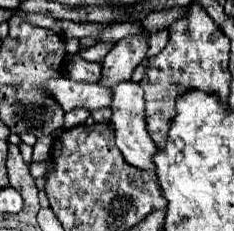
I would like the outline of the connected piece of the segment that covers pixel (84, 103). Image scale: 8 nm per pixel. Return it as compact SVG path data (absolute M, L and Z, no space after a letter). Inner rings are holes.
M55 78L47 82L47 90L59 98L63 110L85 108L85 110L99 110L103 106L111 106L113 92L107 86L83 86L79 82L71 82L71 78Z

